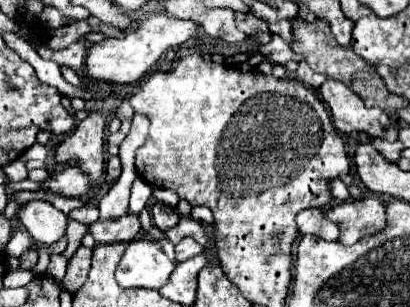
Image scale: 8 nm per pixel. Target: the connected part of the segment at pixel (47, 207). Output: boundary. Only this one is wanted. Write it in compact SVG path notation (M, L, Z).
M31 200L17 212L17 218L37 242L55 244L65 236L67 216L53 208L49 202Z

